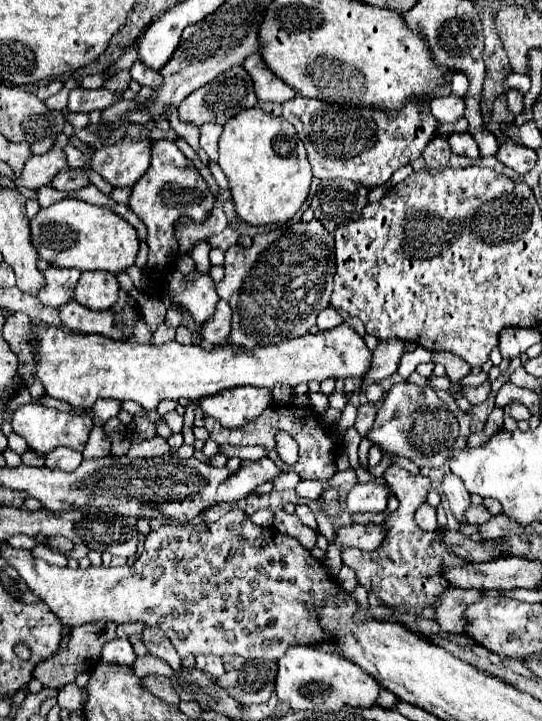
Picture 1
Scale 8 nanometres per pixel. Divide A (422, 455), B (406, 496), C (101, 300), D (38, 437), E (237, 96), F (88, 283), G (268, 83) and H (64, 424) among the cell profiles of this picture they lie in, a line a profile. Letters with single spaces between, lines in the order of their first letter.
A
B
C F
D H
E
G

